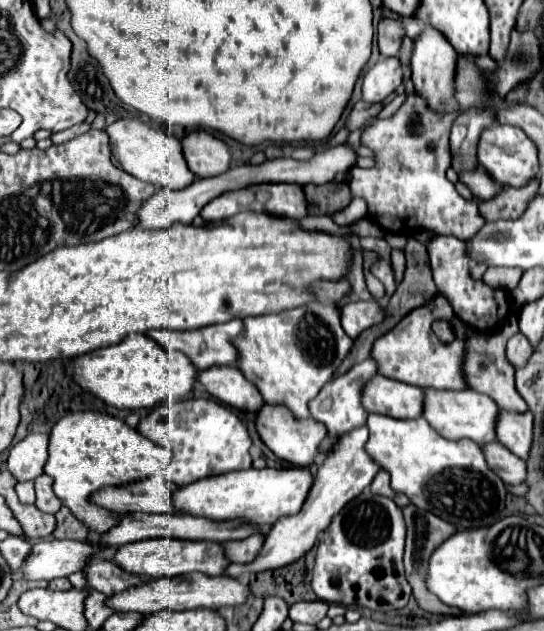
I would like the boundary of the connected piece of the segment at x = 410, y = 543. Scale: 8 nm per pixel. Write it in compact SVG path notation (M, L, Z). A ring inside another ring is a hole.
M408 505L402 509L404 511L404 521L408 527L408 535L406 535L406 553L404 553L404 567L406 567L406 579L412 587L412 595L418 603L420 609L428 611L428 613L436 613L436 615L458 615L454 607L444 605L438 597L434 597L428 587L426 587L426 573L428 573L428 559L430 555L436 551L436 547L440 543L444 543L452 533L456 533L456 527L436 515L432 515L430 511L422 511L416 509L416 505Z

